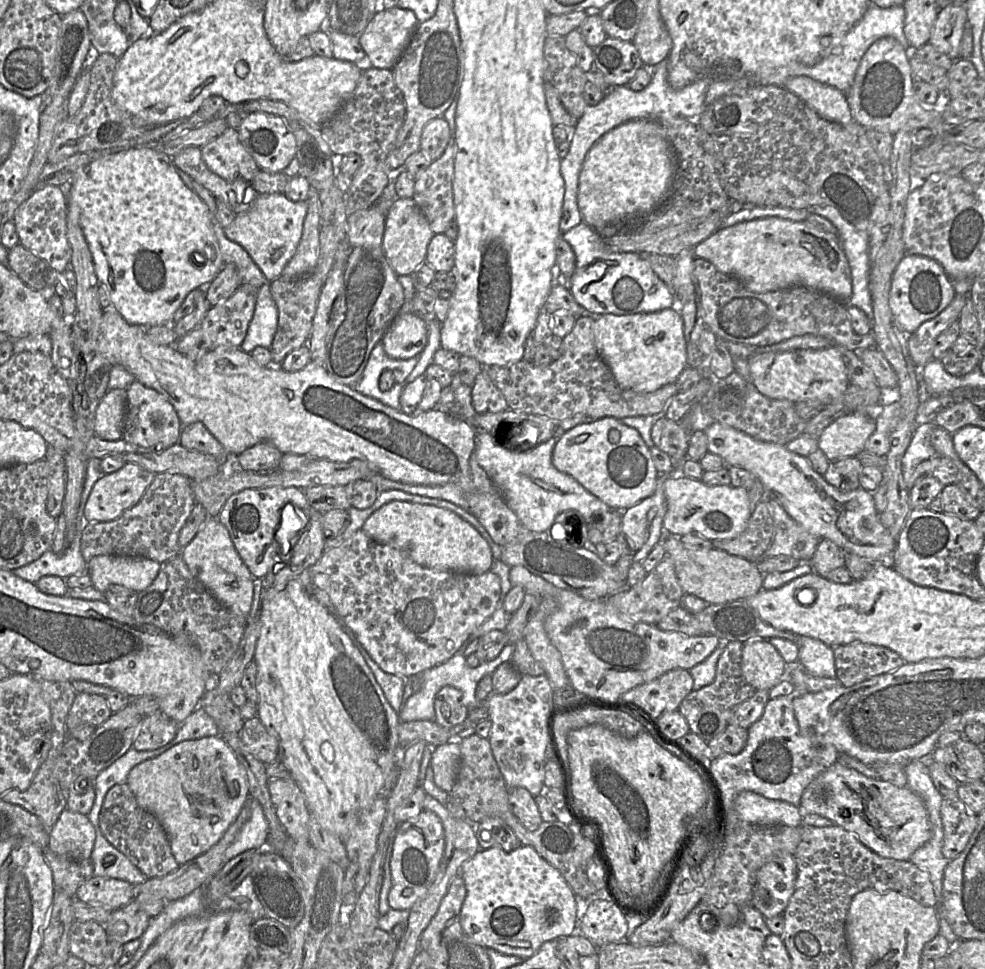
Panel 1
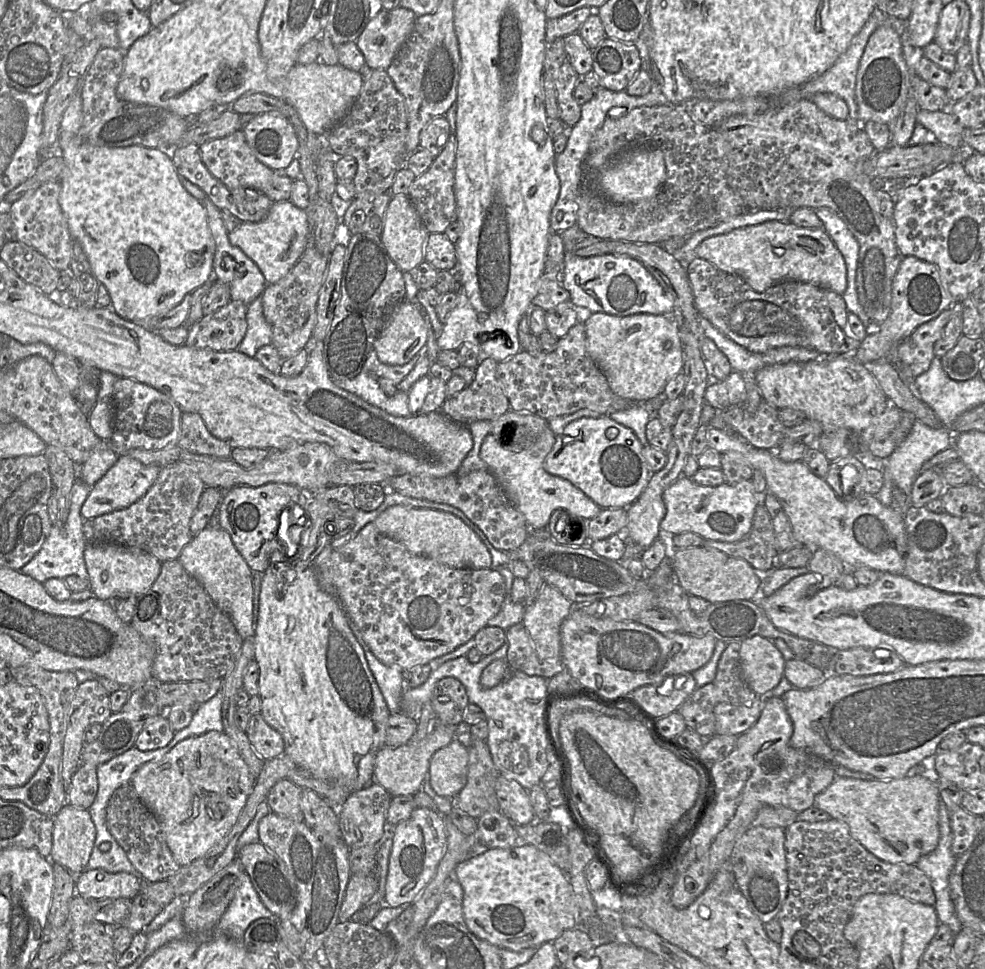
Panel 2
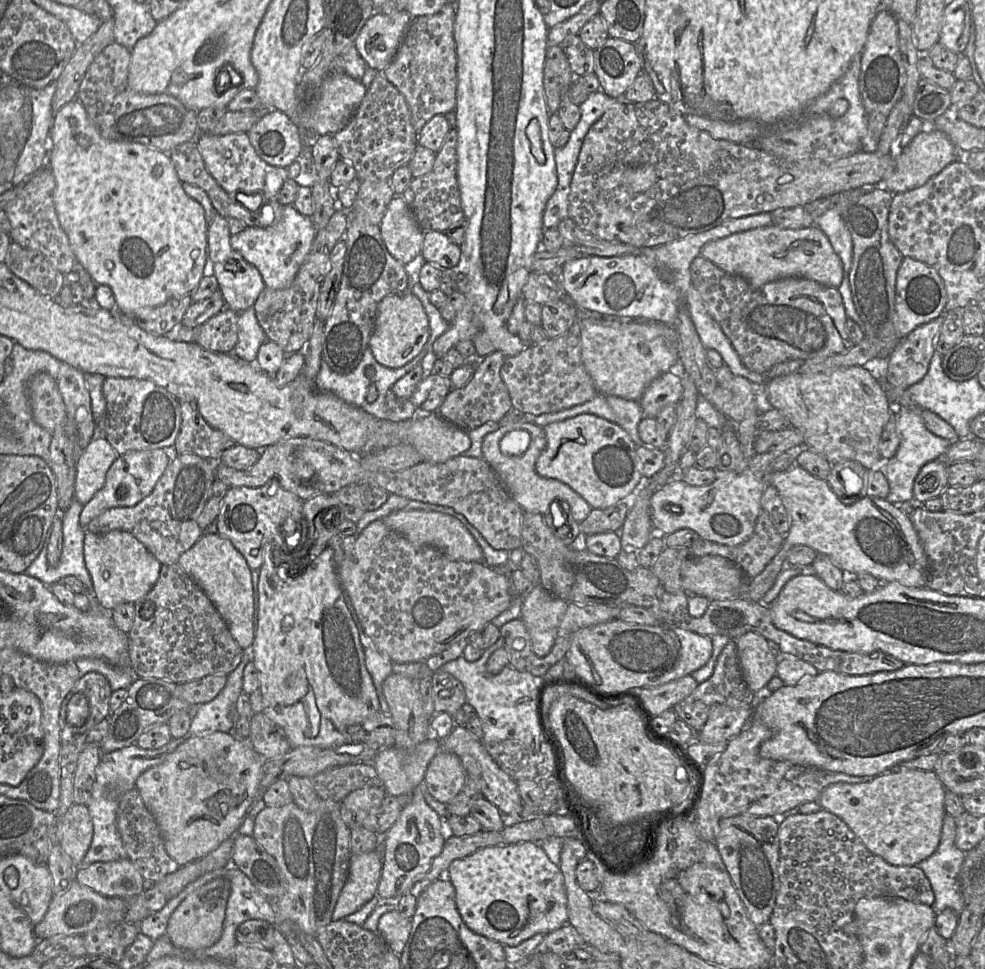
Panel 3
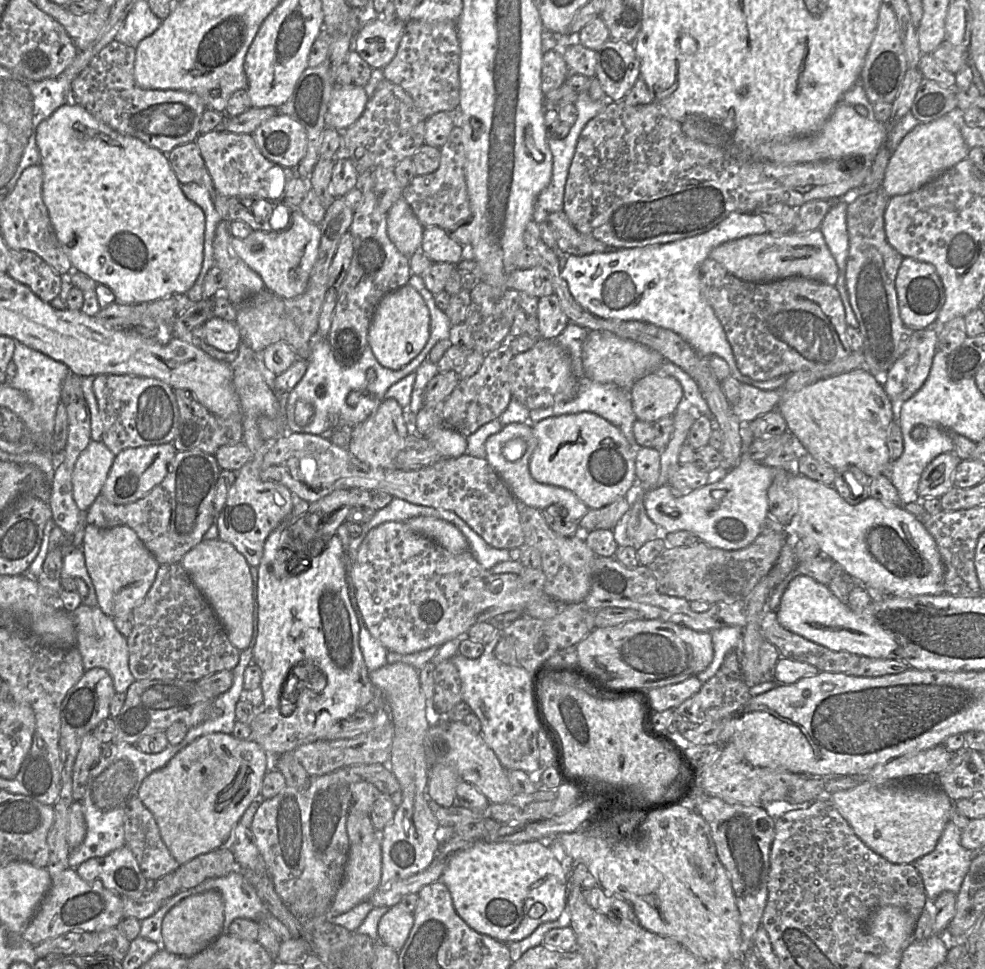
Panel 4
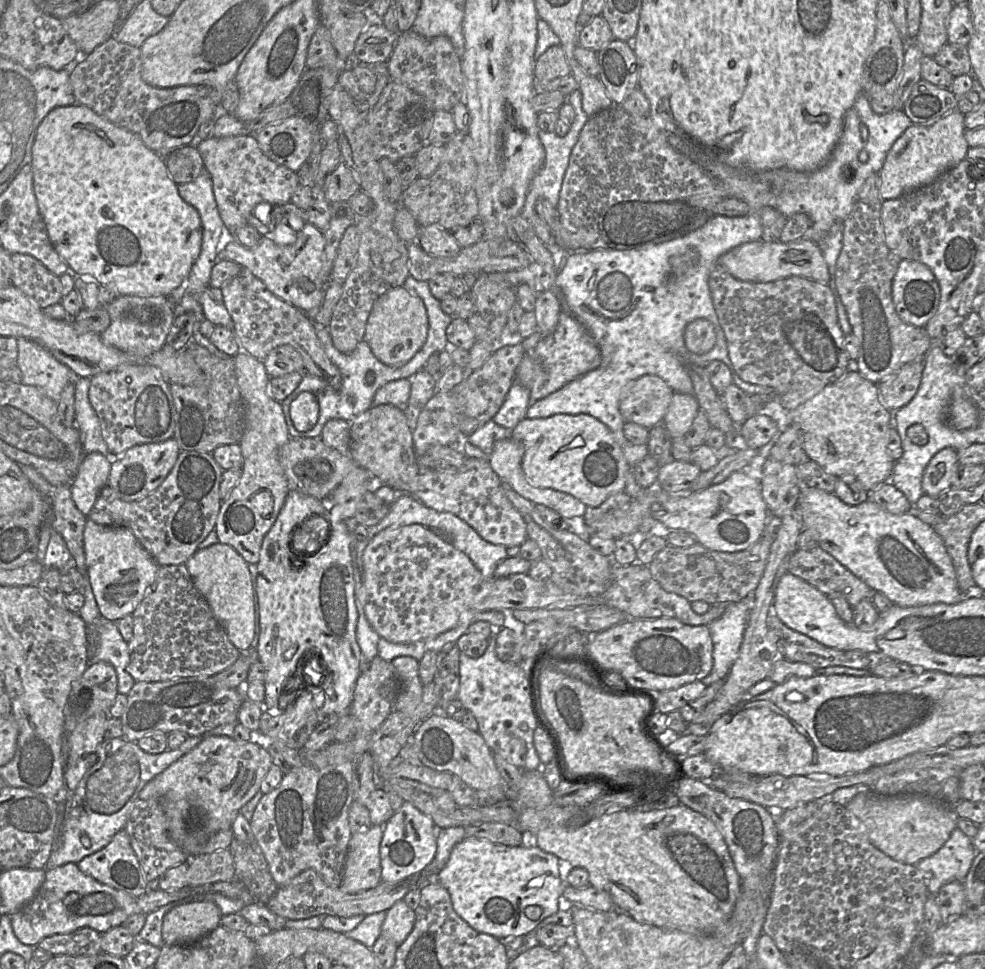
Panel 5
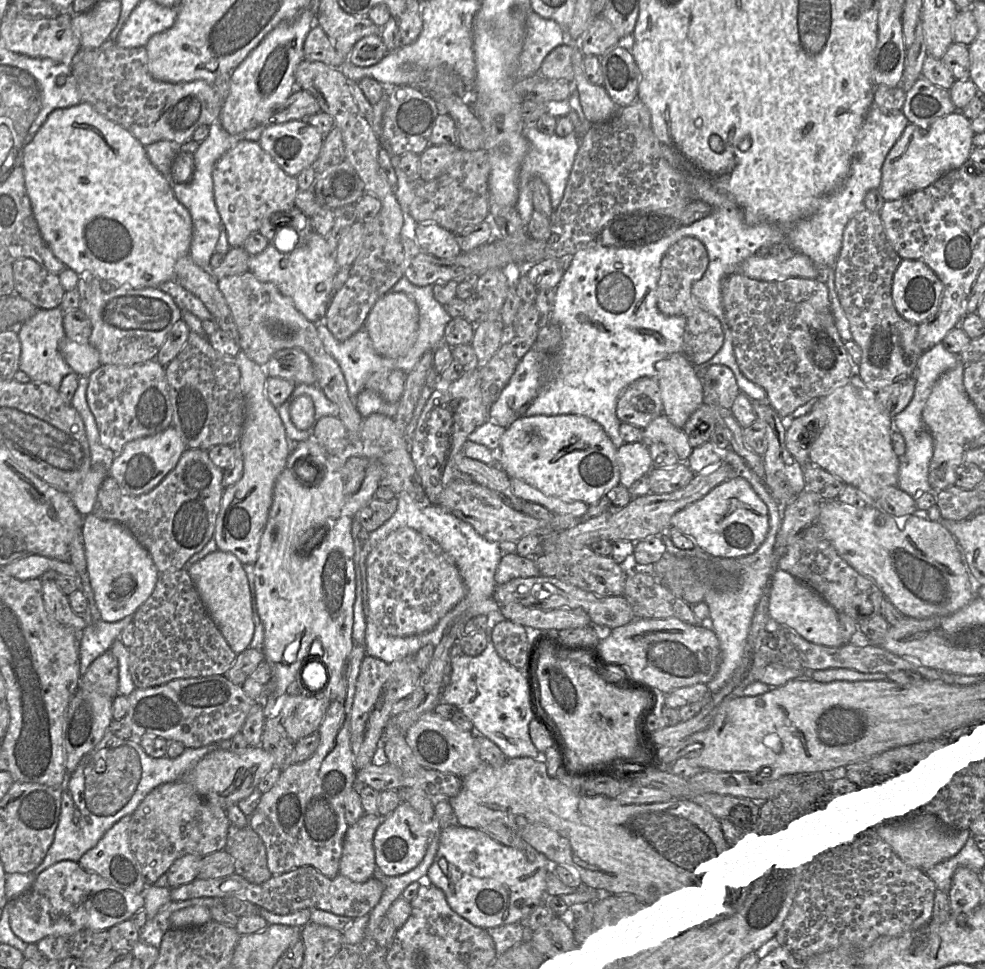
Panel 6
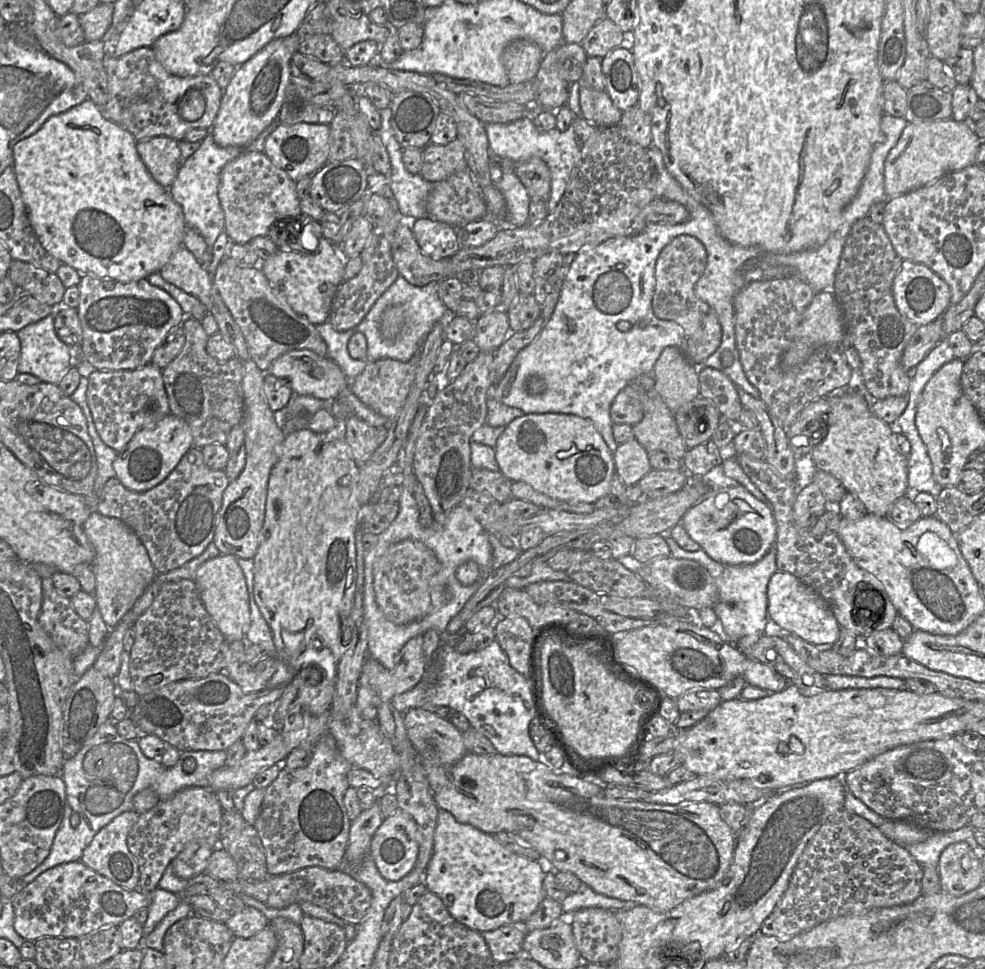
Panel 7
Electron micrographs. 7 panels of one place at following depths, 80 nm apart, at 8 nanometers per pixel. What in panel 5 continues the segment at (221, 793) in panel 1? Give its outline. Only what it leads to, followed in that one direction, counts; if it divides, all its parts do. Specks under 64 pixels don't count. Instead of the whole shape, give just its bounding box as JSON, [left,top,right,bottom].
[139,736,272,856]

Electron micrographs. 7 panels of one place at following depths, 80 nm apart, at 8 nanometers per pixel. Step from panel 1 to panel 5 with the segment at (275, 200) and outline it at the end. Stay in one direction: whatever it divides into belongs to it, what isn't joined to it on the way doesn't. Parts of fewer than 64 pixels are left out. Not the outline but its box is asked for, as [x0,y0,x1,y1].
[217,223,326,313]

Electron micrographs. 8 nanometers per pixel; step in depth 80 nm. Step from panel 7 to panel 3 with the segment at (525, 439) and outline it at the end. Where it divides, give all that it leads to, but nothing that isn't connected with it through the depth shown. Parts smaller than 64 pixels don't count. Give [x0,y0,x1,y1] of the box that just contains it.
[535,414,641,509]

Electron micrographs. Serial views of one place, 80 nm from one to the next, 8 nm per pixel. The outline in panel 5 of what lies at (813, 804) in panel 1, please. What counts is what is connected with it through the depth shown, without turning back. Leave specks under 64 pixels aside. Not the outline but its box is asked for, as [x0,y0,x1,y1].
[845,787,959,865]

